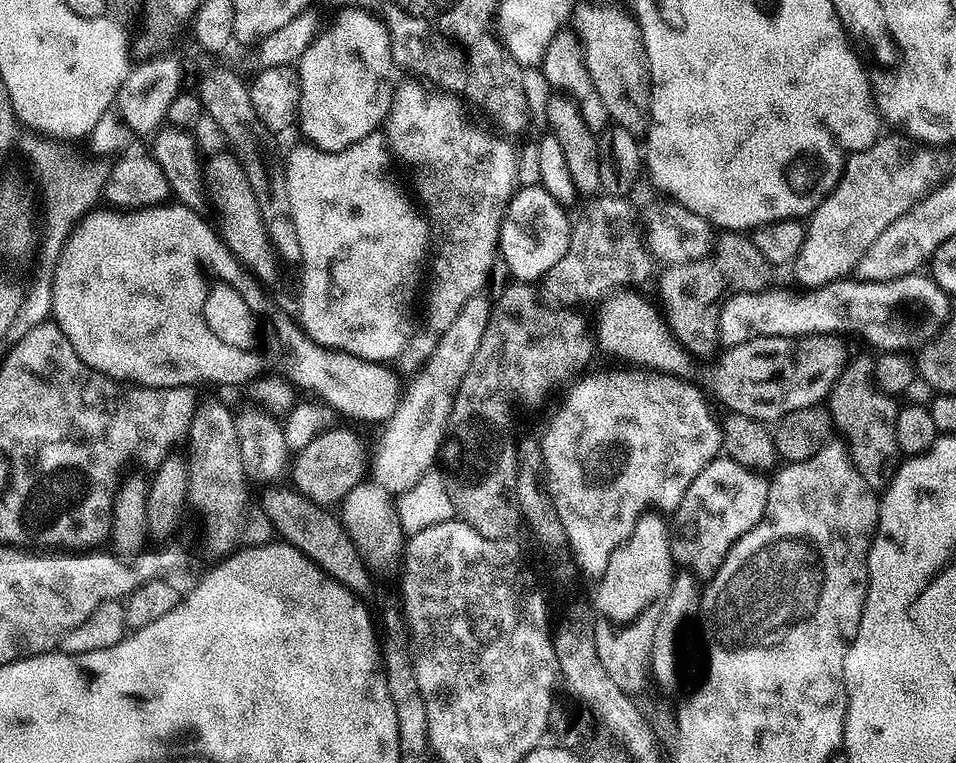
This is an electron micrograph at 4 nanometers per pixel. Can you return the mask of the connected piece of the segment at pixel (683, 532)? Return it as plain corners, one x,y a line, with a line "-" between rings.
723,454
711,460
690,482
690,490
674,510
674,548
693,573
711,578
722,566
726,554
762,518
766,510
768,480
763,475

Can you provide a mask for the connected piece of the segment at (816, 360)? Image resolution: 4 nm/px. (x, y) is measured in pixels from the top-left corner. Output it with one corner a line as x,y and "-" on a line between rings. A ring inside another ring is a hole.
815,334
810,336
753,336
752,339
742,342
741,344
733,344
725,347
723,351
719,353
716,360
718,364
716,369
713,370
710,380
713,388
716,390
717,396
720,398
721,402
725,404
725,409
731,412
741,412
742,415
749,416
761,422
775,422
794,410
817,407
817,405
827,397
828,393
831,392
832,387
836,384
836,379
840,377
842,370
850,359
849,352
846,352
846,348
840,340
843,339
840,339
834,334
830,336
817,336

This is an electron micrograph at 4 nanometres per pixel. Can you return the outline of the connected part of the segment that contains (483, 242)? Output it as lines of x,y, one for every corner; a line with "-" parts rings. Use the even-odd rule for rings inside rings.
408,82
412,84
404,84
401,88
395,89
392,106
388,109
388,118
386,121
386,135
390,143
393,155
397,161
400,160
404,164
412,167
412,180
416,183
415,195
420,195
419,203
422,205
423,211
426,213
426,219
430,225
430,240
434,245
434,251
430,256
430,276
432,272
432,281
427,281
426,292
428,288
428,324
427,327
431,331
439,334
445,332
450,326
450,322
454,322
454,318
458,318
458,312
466,306
466,302
470,302
476,296
481,295
485,290
484,283
488,280
488,275
492,272
492,263
498,260
498,245
500,243
500,221
504,219
504,210
508,207
508,201
512,199
514,189
517,187
516,181
516,152
511,148
509,141
501,135
483,132
480,128
474,128
468,121
464,120
464,116
460,113
461,103
454,99
451,95
440,93
436,90
429,90
418,82

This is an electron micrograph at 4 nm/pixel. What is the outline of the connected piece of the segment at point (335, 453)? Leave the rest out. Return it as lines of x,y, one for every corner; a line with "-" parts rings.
332,426
318,433
291,457
290,472
291,468
290,484
293,488
320,505
339,505
365,477
364,444
354,433

